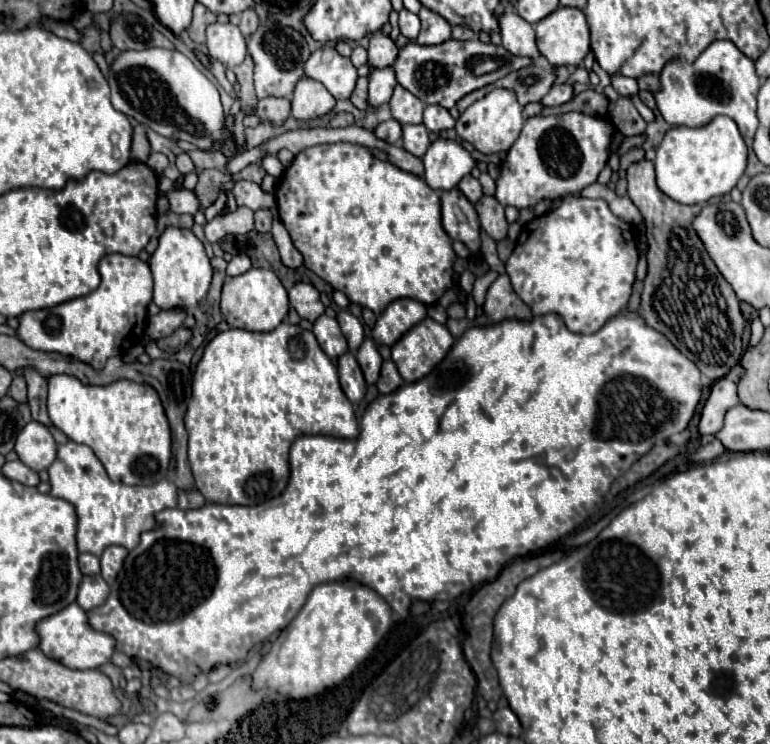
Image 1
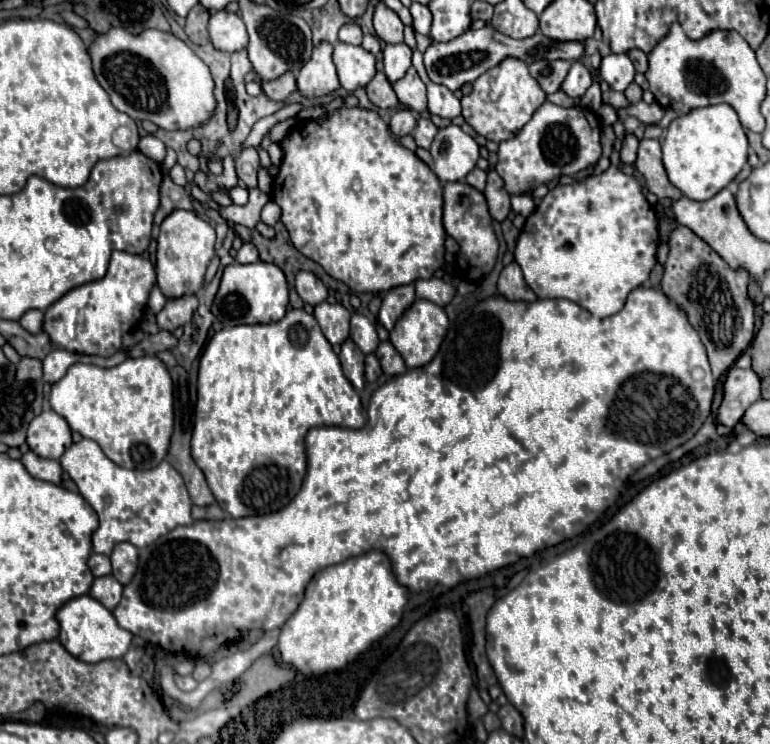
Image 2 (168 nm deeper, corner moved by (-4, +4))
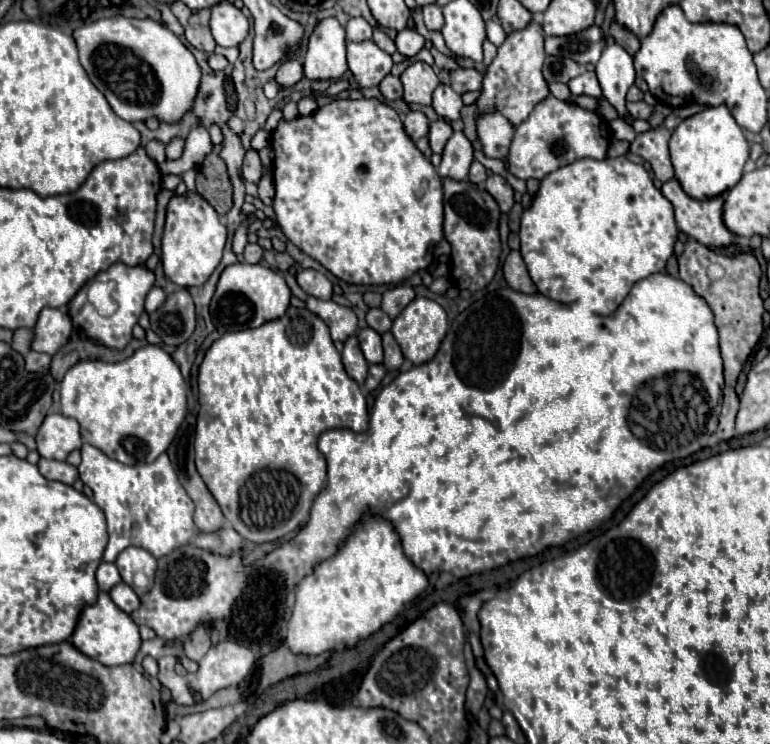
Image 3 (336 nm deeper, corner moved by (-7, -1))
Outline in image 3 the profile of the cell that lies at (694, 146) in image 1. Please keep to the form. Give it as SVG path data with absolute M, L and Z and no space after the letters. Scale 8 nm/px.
M710 106L678 124L670 138L670 158L684 192L696 200L714 198L736 186L750 154L744 130L726 106Z

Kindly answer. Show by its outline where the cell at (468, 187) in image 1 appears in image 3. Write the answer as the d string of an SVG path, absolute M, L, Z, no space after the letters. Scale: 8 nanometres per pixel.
M478 160L472 162L470 172L468 172L468 180L474 182L474 184L484 184L486 182L486 168Z

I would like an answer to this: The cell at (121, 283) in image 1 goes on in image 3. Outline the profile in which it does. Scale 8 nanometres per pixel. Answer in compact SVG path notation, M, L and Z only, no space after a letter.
M116 262L108 270L104 270L104 274L98 274L98 276L104 276L104 280L108 280L108 282L112 280L116 284L116 290L111 294L115 303L118 304L116 314L100 316L96 312L96 308L88 302L86 292L88 292L91 281L87 282L86 286L82 286L80 292L72 298L72 302L68 304L68 312L72 314L72 322L76 322L76 328L80 328L88 338L92 338L104 346L110 346L110 348L124 348L132 338L134 324L138 322L140 314L144 312L144 298L146 298L148 290L154 286L154 274L146 266L126 266L122 262Z

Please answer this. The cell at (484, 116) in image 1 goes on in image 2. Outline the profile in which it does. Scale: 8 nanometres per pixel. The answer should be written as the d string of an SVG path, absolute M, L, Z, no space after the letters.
M509 59L489 69L489 73L483 73L473 83L471 95L461 99L461 107L463 107L461 115L481 137L485 137L487 141L501 143L515 137L543 101L545 101L545 93L541 93L537 81L529 77L527 65L523 61Z

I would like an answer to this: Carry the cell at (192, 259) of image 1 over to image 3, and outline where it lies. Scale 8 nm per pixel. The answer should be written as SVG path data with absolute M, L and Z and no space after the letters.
M186 192L182 196L172 196L172 200L168 202L168 212L166 212L166 228L164 228L164 236L162 236L162 266L164 266L164 274L168 280L172 280L174 284L182 286L182 288L190 288L190 286L202 286L210 274L216 270L216 266L220 264L222 258L222 250L226 244L226 226L220 222L218 212L196 192Z

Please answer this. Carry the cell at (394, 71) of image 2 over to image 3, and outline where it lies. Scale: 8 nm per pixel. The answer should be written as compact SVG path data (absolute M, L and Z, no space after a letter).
M404 28L398 36L396 36L396 46L398 52L402 52L404 56L416 56L422 48L424 48L426 38L416 30L416 28Z

